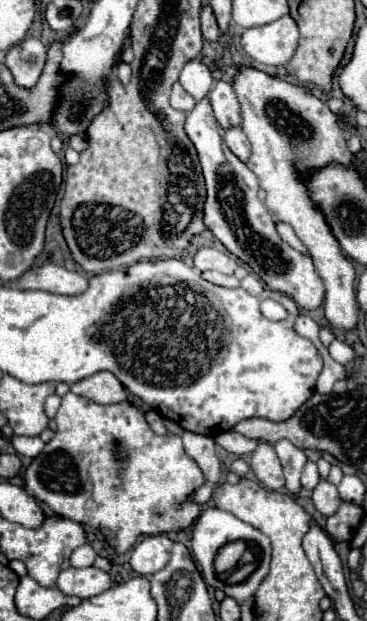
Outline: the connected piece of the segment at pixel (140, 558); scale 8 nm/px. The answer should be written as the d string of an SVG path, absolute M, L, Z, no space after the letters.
M148 535L132 551L130 565L138 575L152 575L160 571L170 559L172 541L166 535Z

